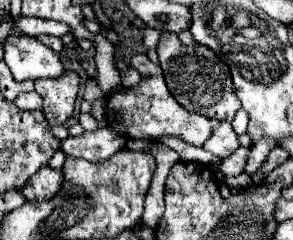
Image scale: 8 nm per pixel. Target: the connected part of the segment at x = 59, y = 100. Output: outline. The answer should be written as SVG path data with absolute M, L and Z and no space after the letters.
M64 72L62 76L50 80L36 80L36 92L44 100L42 114L50 126L66 124L74 112L74 100L78 94L80 76L76 72Z

